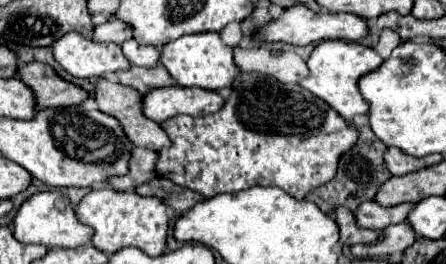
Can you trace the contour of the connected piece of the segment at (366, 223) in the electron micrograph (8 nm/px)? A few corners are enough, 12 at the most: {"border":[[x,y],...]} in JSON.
{"border":[[366,201],[354,211],[356,225],[380,231],[402,223],[414,203],[394,207]]}

